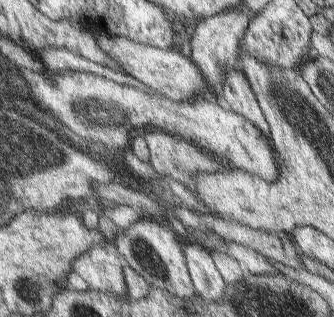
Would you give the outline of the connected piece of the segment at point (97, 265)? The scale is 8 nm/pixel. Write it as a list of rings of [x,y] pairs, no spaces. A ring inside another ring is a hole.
[[[101,243],[75,260],[73,271],[79,272],[93,290],[119,296],[129,294],[121,256],[115,249],[107,248]]]

